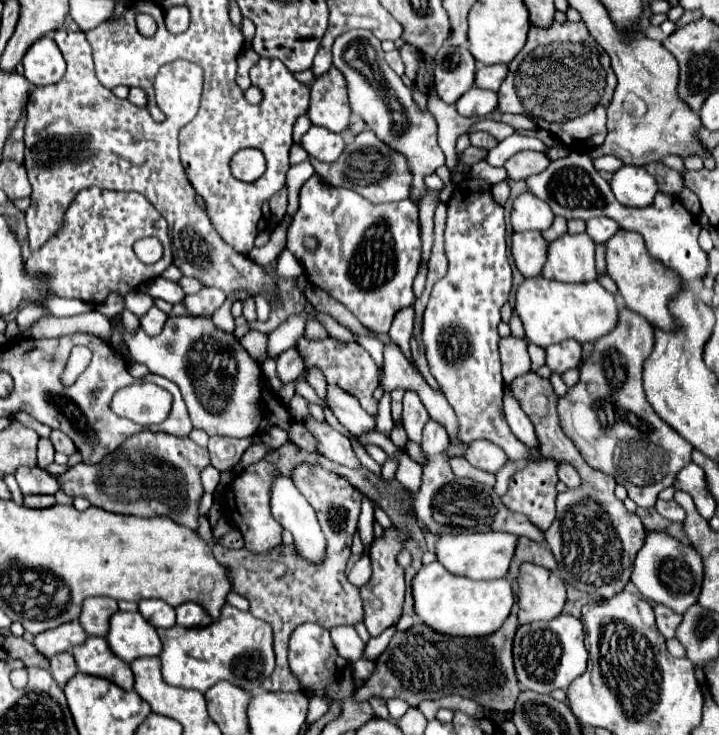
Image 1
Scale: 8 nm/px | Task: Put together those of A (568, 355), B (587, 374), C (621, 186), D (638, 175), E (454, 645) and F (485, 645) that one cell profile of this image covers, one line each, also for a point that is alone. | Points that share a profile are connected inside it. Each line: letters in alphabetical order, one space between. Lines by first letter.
A
B
C D
E F

